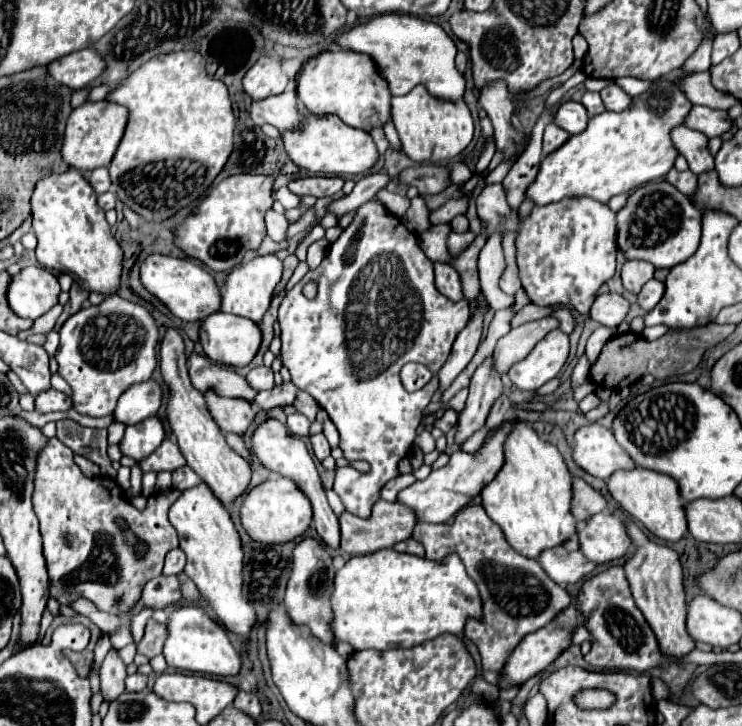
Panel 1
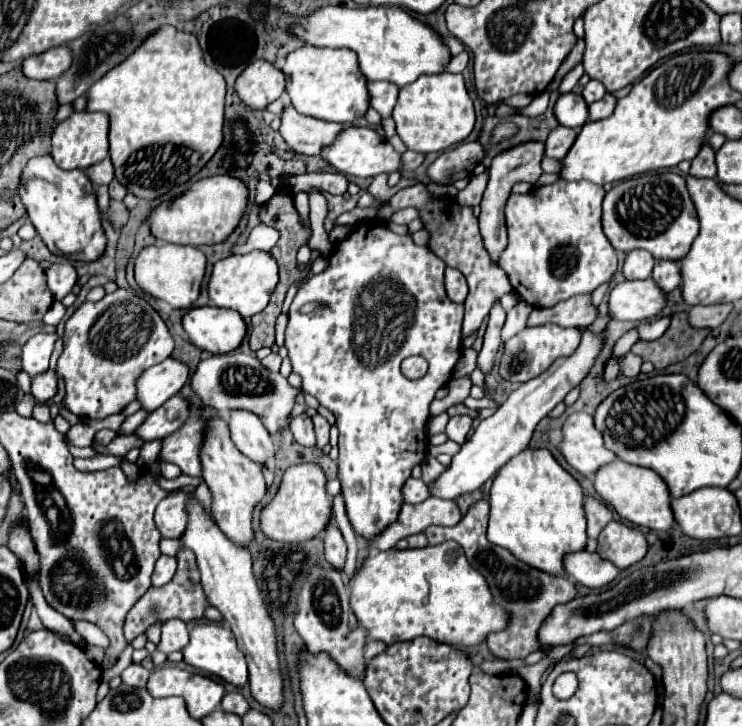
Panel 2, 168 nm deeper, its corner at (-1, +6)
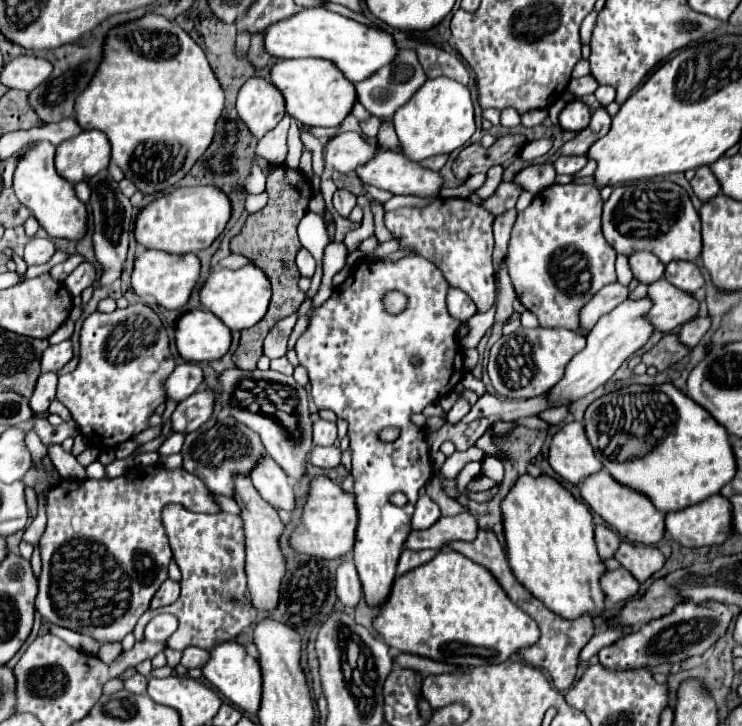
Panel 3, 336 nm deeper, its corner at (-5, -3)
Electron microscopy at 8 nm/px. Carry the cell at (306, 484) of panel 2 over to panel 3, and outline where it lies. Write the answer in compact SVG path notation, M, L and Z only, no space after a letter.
M318 476L312 480L310 496L302 512L302 524L294 530L290 544L296 552L308 554L308 556L318 556L326 560L342 558L354 548L356 526L358 526L358 510L356 510L354 494L344 492L342 486L334 484L330 478Z

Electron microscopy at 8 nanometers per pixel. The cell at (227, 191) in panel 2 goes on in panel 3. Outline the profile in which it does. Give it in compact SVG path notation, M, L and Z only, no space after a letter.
M190 186L190 188L174 188L166 196L146 204L134 226L134 238L144 248L164 250L172 254L198 252L208 248L220 232L226 228L230 220L230 200L216 186Z

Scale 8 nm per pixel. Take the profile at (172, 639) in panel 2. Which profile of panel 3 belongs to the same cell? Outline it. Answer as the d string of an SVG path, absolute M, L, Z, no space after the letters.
M190 648L190 650L184 650L182 666L186 666L188 670L190 670L190 668L202 668L202 666L208 662L208 658L210 658L208 650L202 650L202 648Z

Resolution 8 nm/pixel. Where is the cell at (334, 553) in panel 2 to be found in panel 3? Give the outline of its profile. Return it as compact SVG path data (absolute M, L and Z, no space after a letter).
M344 558L342 564L338 566L338 574L336 574L336 594L340 598L340 602L348 608L356 608L360 598L362 598L362 586L360 586L360 578L356 572L356 566L352 564L350 558Z

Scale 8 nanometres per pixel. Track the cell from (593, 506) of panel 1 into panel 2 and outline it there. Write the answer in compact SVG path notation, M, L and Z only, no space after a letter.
M584 497L584 511L588 521L588 537L596 539L604 525L612 519L612 511L604 501L598 501L594 497Z

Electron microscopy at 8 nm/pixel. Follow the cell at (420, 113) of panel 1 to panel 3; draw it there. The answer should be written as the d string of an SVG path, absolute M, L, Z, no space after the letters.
M450 78L426 80L422 88L396 110L394 128L404 148L404 154L414 162L436 154L450 154L452 150L464 146L476 130L474 108L468 88Z

